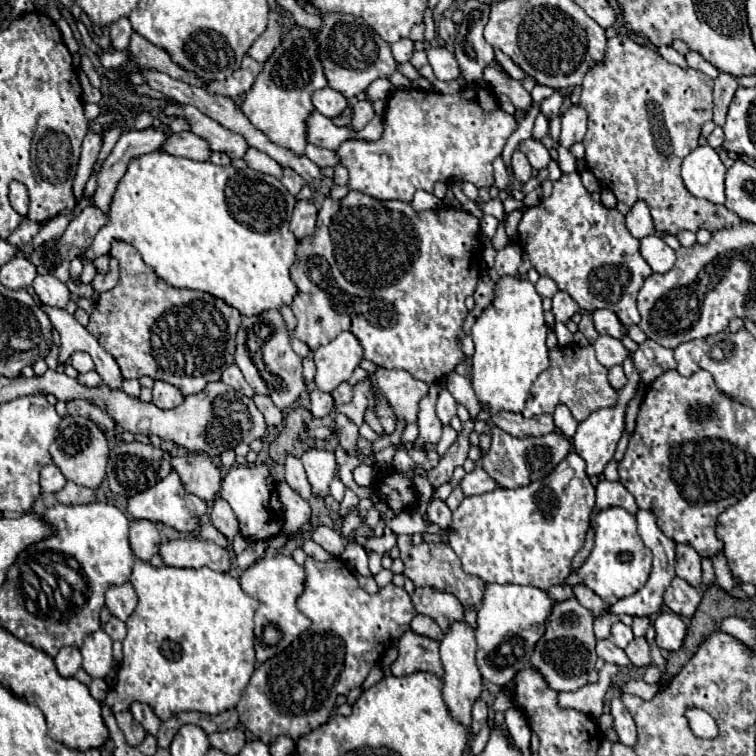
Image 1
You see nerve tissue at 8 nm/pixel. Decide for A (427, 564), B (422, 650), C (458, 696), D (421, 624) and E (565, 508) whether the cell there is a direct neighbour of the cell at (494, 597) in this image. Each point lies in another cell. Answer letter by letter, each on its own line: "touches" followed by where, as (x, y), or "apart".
A: touches (483, 597)
B: apart
C: touches (475, 656)
D: apart
E: touches (518, 584)

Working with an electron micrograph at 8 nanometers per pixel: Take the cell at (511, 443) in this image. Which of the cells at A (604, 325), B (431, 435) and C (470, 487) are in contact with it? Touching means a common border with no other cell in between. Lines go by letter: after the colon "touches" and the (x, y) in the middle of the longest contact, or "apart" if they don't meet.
A: apart
B: apart
C: touches (489, 475)

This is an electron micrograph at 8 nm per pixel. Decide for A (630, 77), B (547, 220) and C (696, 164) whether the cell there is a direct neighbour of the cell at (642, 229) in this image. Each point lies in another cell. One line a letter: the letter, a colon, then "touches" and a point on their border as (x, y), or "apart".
A: touches (649, 211)
B: touches (629, 230)
C: apart

